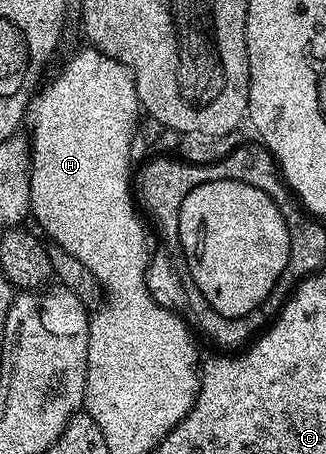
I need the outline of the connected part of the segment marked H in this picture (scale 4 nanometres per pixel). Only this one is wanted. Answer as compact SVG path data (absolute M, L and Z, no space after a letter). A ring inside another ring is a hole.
M85 47L43 89L31 102L31 117L34 117L29 167L31 217L41 224L40 232L46 238L49 236L52 244L65 249L83 263L100 286L100 292L105 292L105 302L98 307L97 314L94 312L89 318L84 412L89 414L100 432L105 429L166 429L170 433L189 414L197 398L199 349L196 344L185 345L185 337L191 332L189 326L177 314L155 301L145 285L145 271L151 264L151 245L145 242L142 218L135 208L135 197L131 192L131 169L129 173L129 144L134 144L135 126L139 121L136 82L121 62L97 49ZM171 331L175 345L147 343L149 339L155 339L155 335L165 337L171 335Z

